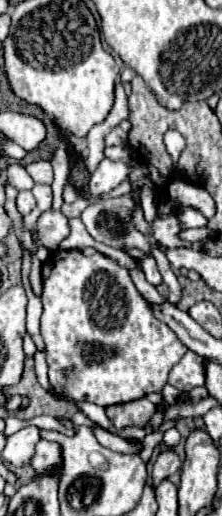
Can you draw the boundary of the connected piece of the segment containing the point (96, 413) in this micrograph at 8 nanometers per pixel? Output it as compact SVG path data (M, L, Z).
M73 403L73 405L77 405L77 409L79 409L81 413L85 413L93 423L97 423L97 425L109 429L111 433L117 433L117 429L115 429L113 423L107 419L105 409L103 409L101 405L95 405L95 403Z

